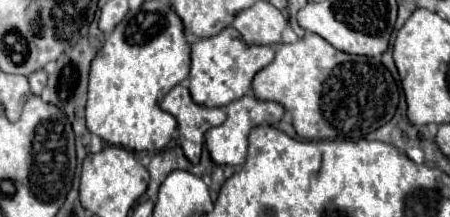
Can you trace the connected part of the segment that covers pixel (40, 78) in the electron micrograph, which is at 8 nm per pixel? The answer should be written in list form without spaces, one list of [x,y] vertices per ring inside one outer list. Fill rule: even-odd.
[[[36,71],[36,73],[32,73],[32,75],[28,77],[28,81],[30,81],[30,91],[32,91],[34,95],[40,95],[40,91],[42,91],[44,85],[46,85],[46,79],[48,79],[46,71]]]

